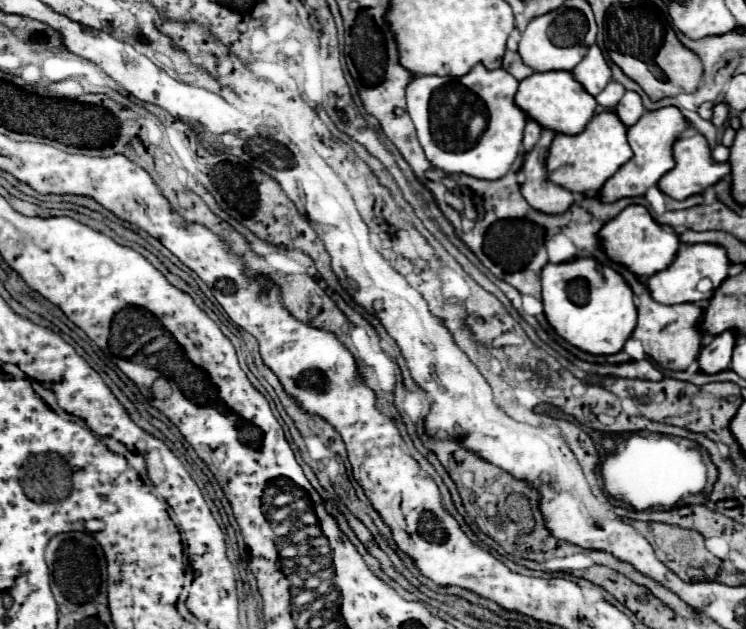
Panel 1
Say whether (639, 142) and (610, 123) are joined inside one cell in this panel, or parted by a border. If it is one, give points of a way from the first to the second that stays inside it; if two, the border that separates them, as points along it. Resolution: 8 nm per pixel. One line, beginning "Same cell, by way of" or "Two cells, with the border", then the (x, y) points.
Two cells, with the border (598, 192), (606, 183), (606, 180), (608, 180), (610, 176), (613, 176), (633, 156), (632, 148), (630, 148), (630, 144), (628, 144), (627, 127)

